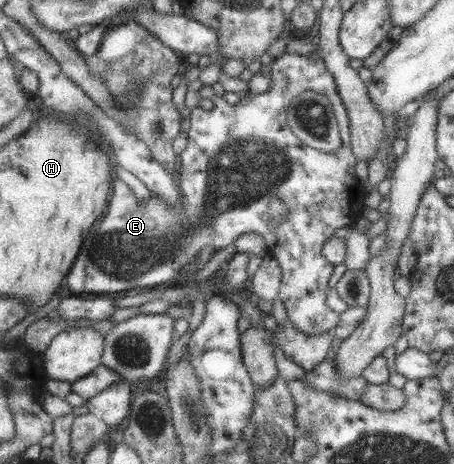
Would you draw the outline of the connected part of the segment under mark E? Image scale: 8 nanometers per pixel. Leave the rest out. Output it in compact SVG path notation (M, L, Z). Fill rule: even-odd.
M296 53L292 54L282 54L280 57L273 58L270 62L270 72L267 76L271 79L271 86L263 94L247 94L246 97L240 100L240 103L231 105L227 103L222 96L216 95L216 91L212 89L212 85L202 86L200 89L200 95L204 100L209 100L213 103L213 108L204 108L203 106L196 106L192 109L191 115L191 126L187 132L187 148L179 155L180 158L180 168L178 169L178 180L179 186L181 187L182 201L181 208L177 208L175 205L172 205L170 202L167 202L165 199L162 199L156 193L152 192L150 197L147 200L140 200L134 191L121 181L119 178L113 181L113 194L109 201L109 208L107 209L106 215L103 217L103 220L100 222L99 226L95 229L95 232L91 233L88 239L85 241L85 244L82 246L82 251L78 255L77 260L74 262L72 269L67 275L67 285L70 291L77 295L79 293L92 293L101 295L102 293L116 293L116 291L128 291L128 289L136 289L137 287L142 288L159 288L164 283L176 283L180 284L185 279L188 279L188 270L189 267L198 261L198 255L206 249L206 247L212 247L214 251L218 251L228 247L235 243L235 241L246 232L257 233L265 239L265 244L268 247L269 252L272 256L279 261L278 267L281 269L281 282L279 285L279 290L277 293L277 298L284 304L287 318L293 323L293 326L302 333L308 335L314 335L317 333L322 333L328 330L332 330L333 327L336 327L336 324L339 322L339 313L334 312L326 306L324 299L326 297L328 277L332 275L332 269L334 266L328 263L321 254L322 244L333 235L334 230L339 227L350 226L355 223L356 219L364 214L365 207L362 204L362 199L364 198L364 193L361 191L360 181L356 178L354 174L354 167L356 167L357 160L352 155L350 149L350 130L349 130L349 119L346 108L344 104L339 99L337 89L335 86L335 81L330 72L325 68L323 59L319 55L320 60L317 62L312 62L309 56L304 56ZM303 91L312 91L321 94L322 96L328 97L331 101L331 106L333 107L333 113L335 119L337 120L337 127L339 128L339 138L340 138L340 147L332 153L324 153L318 150L314 150L306 146L290 129L290 125L287 124L286 115L287 107L293 97L296 97L299 93ZM278 198L285 205L285 216L283 220L273 226L269 224L269 219L271 219L271 213L269 211L270 200Z

